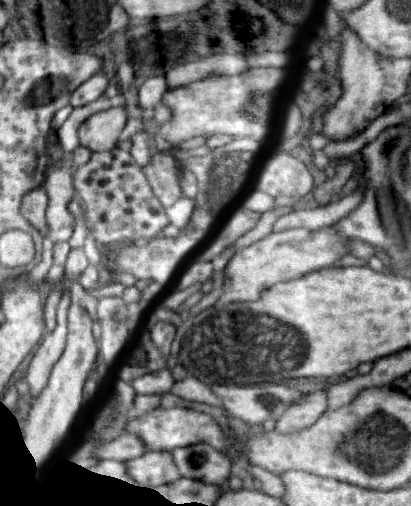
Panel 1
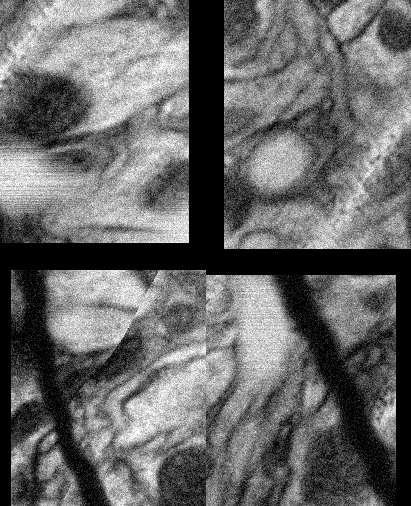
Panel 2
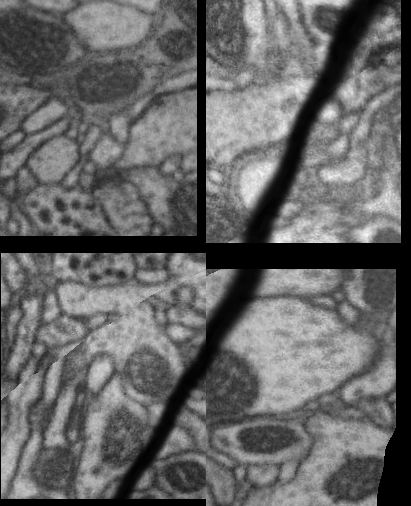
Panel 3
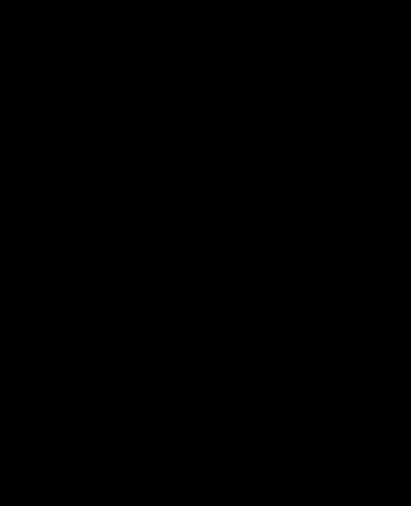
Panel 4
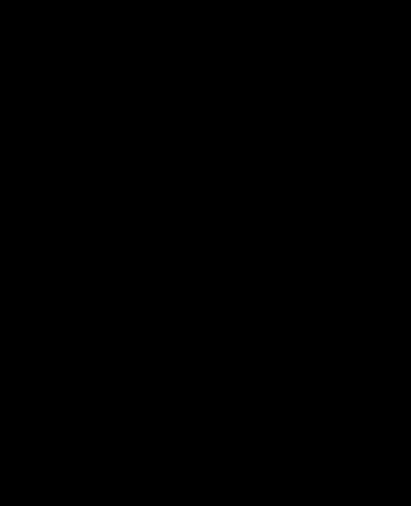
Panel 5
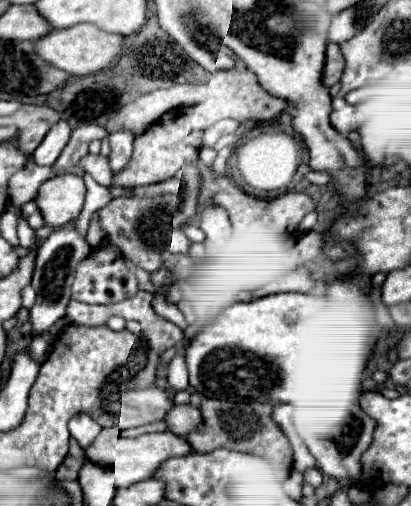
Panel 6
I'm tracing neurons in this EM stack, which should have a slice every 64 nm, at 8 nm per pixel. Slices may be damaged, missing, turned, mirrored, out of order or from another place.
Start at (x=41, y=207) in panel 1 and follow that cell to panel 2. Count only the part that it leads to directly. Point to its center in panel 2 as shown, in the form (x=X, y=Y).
(x=210, y=287)

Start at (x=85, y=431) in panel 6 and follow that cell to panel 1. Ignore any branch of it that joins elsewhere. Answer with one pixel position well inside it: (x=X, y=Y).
(x=111, y=312)

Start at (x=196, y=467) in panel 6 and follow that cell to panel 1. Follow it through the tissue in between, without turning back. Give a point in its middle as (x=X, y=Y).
(x=200, y=461)

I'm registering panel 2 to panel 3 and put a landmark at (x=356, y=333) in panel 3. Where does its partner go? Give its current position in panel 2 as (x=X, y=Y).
(x=172, y=42)

